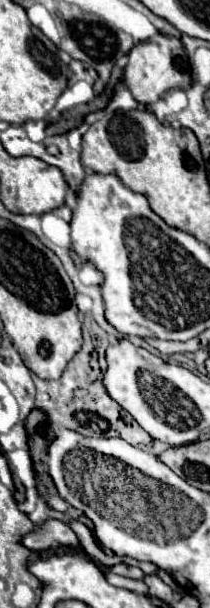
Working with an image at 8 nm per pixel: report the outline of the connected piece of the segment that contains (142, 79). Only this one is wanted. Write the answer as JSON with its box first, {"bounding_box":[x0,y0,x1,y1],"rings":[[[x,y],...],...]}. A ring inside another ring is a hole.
{"bounding_box":[124,33,192,106],"rings":[[[157,33],[146,42],[134,44],[128,54],[128,64],[124,68],[124,82],[130,88],[132,96],[146,106],[156,102],[170,88],[188,88],[192,84],[190,68],[186,50],[182,48],[180,40]]]}

